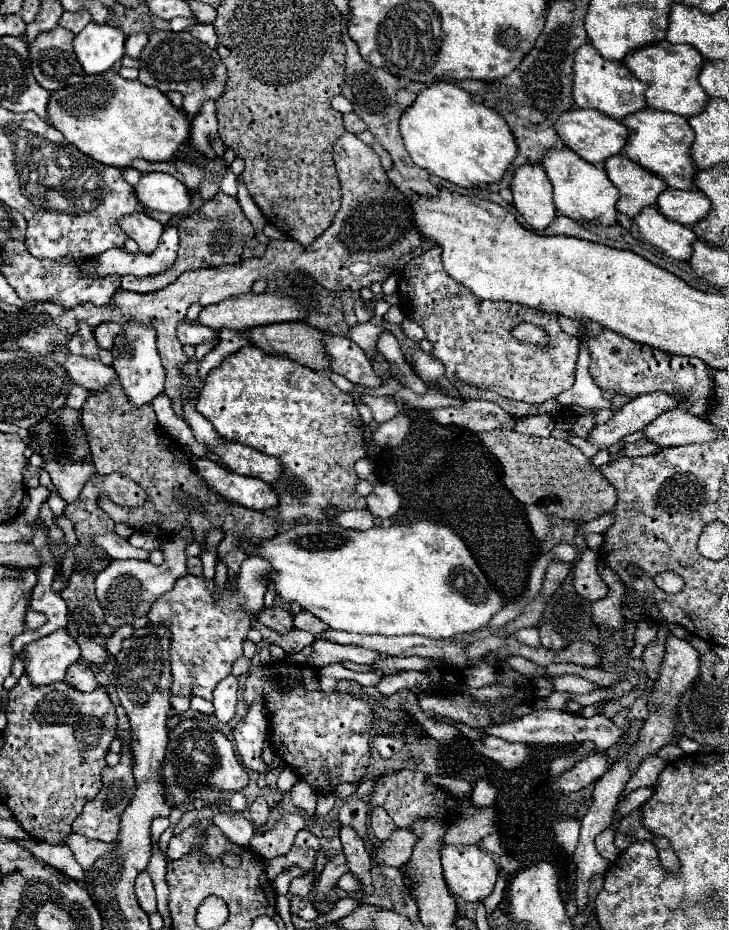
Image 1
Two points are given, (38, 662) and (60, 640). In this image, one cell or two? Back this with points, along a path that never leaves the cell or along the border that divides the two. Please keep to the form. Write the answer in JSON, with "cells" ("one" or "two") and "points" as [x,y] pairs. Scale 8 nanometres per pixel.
{"cells":"one","points":[[49,651]]}

